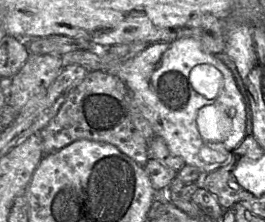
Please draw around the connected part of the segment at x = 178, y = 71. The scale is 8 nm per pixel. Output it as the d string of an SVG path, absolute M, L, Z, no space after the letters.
M194 38L149 44L142 52L123 62L107 62L107 56L102 55L105 48L107 47L78 49L57 56L63 66L78 64L89 71L107 71L121 78L139 101L143 115L151 124L155 136L161 137L170 152L180 157L185 164L198 168L205 175L229 162L234 149L246 136L246 111L232 72L216 55L207 51Z

